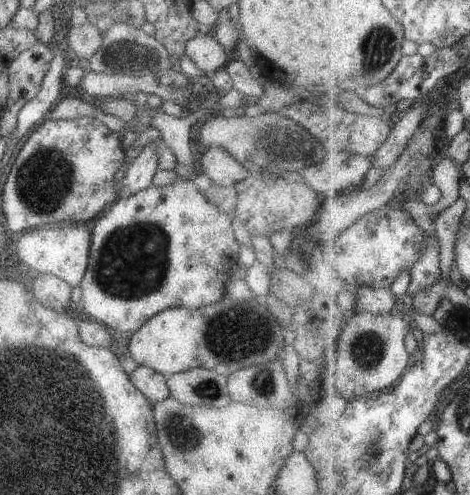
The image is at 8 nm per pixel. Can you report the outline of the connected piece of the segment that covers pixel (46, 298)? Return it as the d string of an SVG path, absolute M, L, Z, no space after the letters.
M38 273L30 291L33 298L42 306L54 311L68 311L71 308L71 287L50 274Z

